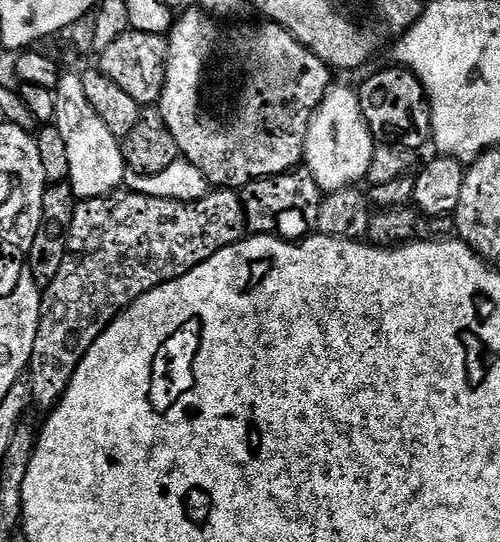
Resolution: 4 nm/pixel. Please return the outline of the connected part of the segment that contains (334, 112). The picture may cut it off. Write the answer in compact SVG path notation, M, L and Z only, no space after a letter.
M335 84L327 91L326 98L314 112L314 118L308 127L305 172L310 173L312 179L316 179L323 194L357 186L366 181L368 169L372 167L375 144L372 131L364 119L357 92L346 85Z

